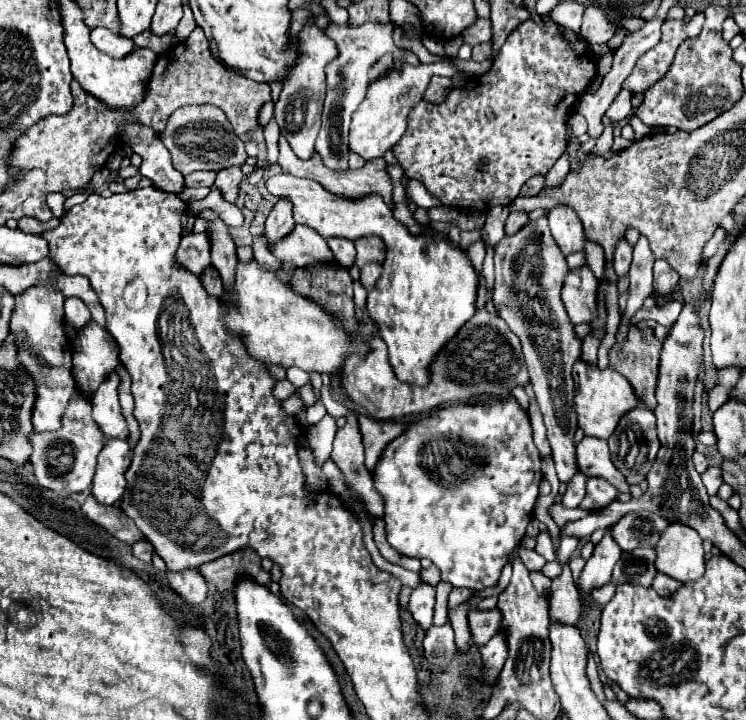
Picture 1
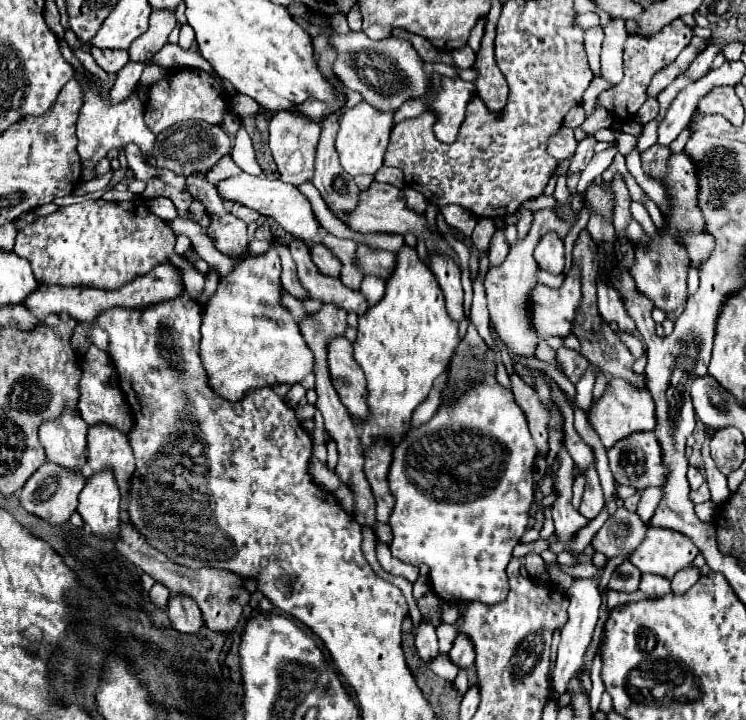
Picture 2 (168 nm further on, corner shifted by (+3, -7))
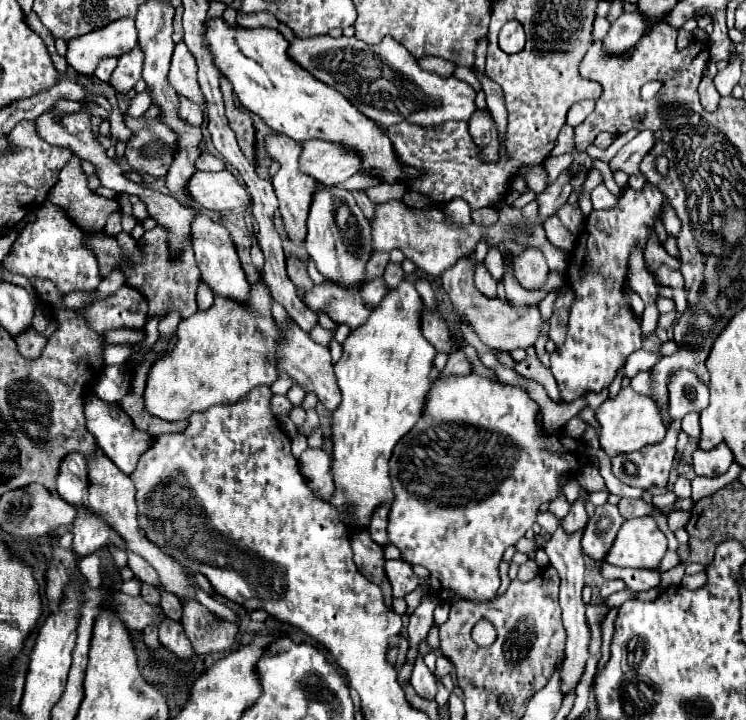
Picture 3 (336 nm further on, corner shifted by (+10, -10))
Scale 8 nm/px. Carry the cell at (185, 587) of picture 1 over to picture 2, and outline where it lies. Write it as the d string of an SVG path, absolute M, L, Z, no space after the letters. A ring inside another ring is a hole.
M184 596L170 598L166 612L172 628L182 634L198 634L204 624L200 616L200 608L196 608L192 600L184 600Z

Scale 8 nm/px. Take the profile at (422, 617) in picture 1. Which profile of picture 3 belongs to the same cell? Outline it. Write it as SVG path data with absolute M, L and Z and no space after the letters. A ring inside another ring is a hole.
M417 653L417 659L415 659L415 665L413 665L411 685L413 685L413 689L415 689L421 697L425 697L425 699L433 699L435 693L437 693L437 689L435 689L435 677L433 677L433 673L429 671L429 667L425 665L421 653Z

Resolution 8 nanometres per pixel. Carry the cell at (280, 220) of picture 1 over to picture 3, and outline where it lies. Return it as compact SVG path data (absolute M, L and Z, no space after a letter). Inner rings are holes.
M259 279L249 285L249 299L245 303L235 303L233 299L215 297L215 303L187 317L177 327L177 345L169 357L157 361L147 377L145 387L145 407L149 413L167 419L167 421L183 421L195 411L205 411L213 405L229 405L243 399L251 389L261 385L271 387L279 379L279 327L273 319L271 307L273 297L269 297L269 285Z

